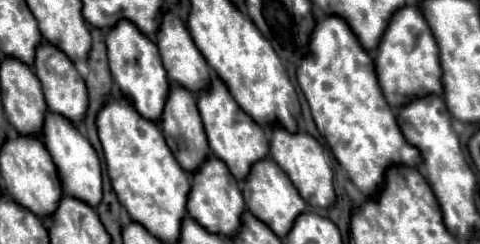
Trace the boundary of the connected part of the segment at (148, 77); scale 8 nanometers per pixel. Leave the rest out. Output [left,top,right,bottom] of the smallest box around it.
[107,20,169,122]

